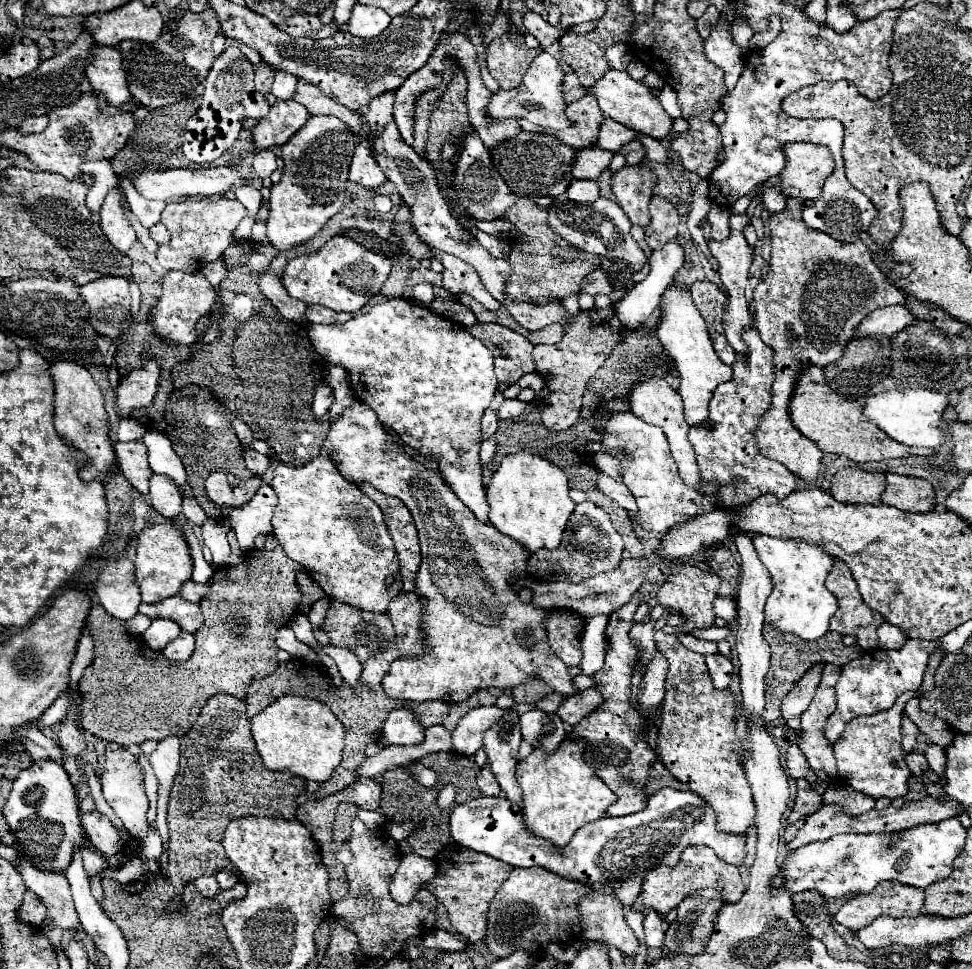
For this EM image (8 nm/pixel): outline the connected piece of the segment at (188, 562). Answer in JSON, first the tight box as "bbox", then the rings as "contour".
{"bbox":[136,524,192,604],"contour":[[[148,524],[142,528],[138,542],[136,542],[136,582],[140,586],[142,602],[146,604],[158,604],[164,598],[176,596],[184,582],[192,578],[192,556],[190,546],[182,534],[182,530],[176,524]]]}

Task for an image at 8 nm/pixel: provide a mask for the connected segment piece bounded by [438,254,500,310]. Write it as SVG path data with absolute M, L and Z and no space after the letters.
M438 254L438 256L440 256L440 262L444 266L442 288L446 292L450 292L450 294L466 292L474 300L478 300L482 306L486 306L488 310L496 310L500 306L498 300L494 300L488 294L488 290L484 290L476 270L468 262L464 262L464 260L460 260L460 258L452 256L452 254Z

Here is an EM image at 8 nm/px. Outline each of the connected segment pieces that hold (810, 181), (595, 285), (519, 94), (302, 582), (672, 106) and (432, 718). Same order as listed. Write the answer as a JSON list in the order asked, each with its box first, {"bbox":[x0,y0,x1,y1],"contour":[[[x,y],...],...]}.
[{"bbox":[780,142,832,198],"contour":[[[788,142],[784,146],[786,166],[780,172],[780,192],[784,196],[818,198],[824,180],[832,174],[832,154],[824,146]]]},{"bbox":[580,268,612,296],"contour":[[[600,268],[600,270],[594,270],[592,274],[588,274],[582,284],[580,284],[580,292],[586,292],[590,296],[596,296],[596,294],[610,294],[612,286],[610,286],[610,276]]]},{"bbox":[486,50,568,130],"contour":[[[542,50],[534,62],[530,64],[528,72],[524,74],[524,80],[520,82],[520,86],[512,88],[512,90],[498,90],[492,94],[488,106],[486,106],[486,118],[488,120],[518,120],[524,118],[532,124],[538,126],[546,126],[546,128],[554,128],[554,130],[562,130],[564,126],[568,126],[568,120],[564,118],[564,100],[562,100],[562,78],[564,78],[564,70],[558,64],[558,60],[548,54],[546,50]]]},{"bbox":[296,572,324,612],"contour":[[[300,572],[300,576],[296,580],[298,580],[298,586],[300,586],[300,592],[304,594],[304,600],[300,604],[300,612],[302,612],[302,610],[308,610],[310,604],[320,600],[324,596],[324,590],[320,590],[320,586],[306,572]]]},{"bbox":[658,84,682,118],"contour":[[[668,84],[662,88],[658,100],[660,100],[662,108],[664,108],[672,118],[680,118],[680,116],[682,116],[682,114],[680,114],[680,106],[678,106],[678,102],[676,102],[676,94],[672,94],[672,88],[670,88]]]},{"bbox":[412,702,448,728],"contour":[[[426,702],[426,704],[416,704],[412,706],[416,718],[420,720],[420,724],[424,728],[434,726],[434,724],[442,724],[446,714],[448,714],[448,704],[446,702]]]}]

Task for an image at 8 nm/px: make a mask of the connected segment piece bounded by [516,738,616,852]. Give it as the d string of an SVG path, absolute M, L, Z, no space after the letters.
M566 738L552 756L544 756L542 750L532 750L532 754L516 766L526 828L532 836L550 840L558 852L562 852L580 826L604 818L606 808L616 800L616 794L582 760L582 750L584 740Z

